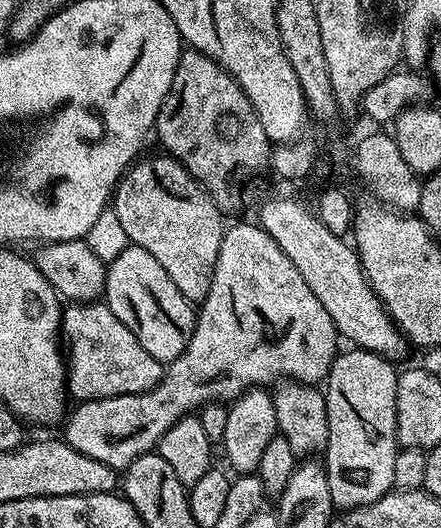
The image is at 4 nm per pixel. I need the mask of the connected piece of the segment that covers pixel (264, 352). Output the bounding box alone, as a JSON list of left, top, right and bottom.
[64,223,340,471]

